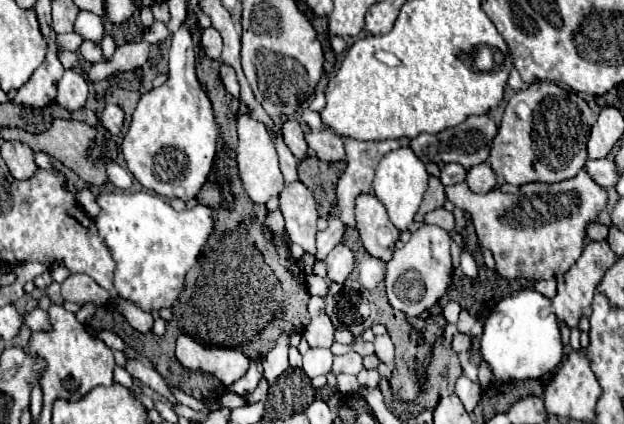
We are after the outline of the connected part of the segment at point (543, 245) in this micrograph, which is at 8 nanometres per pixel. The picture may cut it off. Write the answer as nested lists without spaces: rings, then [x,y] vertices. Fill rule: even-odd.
[[[581,169],[575,177],[565,179],[565,181],[557,181],[557,183],[529,183],[519,187],[517,193],[501,193],[499,189],[493,189],[485,195],[475,195],[471,193],[465,183],[457,183],[451,187],[445,187],[447,199],[467,211],[471,215],[471,221],[475,225],[477,231],[477,239],[481,249],[489,249],[493,253],[495,259],[495,269],[503,279],[559,279],[563,277],[571,265],[577,261],[577,257],[581,255],[583,247],[585,247],[585,229],[589,223],[595,223],[597,217],[603,213],[603,209],[607,207],[607,189],[601,189],[601,185],[597,185],[589,173],[585,173],[585,169]]]

